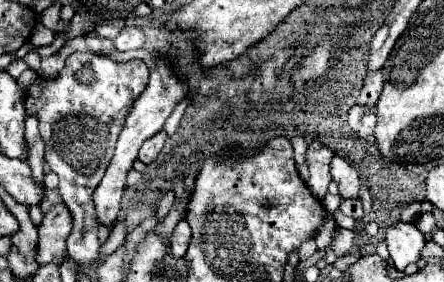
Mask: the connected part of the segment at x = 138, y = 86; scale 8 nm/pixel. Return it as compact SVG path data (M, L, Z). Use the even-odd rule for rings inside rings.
M74 52L68 56L66 66L56 76L52 76L52 78L36 76L32 86L26 92L24 108L28 114L36 116L36 120L38 120L40 136L46 144L44 158L46 158L50 170L58 174L60 196L62 196L64 204L70 208L72 218L74 218L74 228L72 228L72 234L68 236L68 256L78 260L82 266L94 266L100 260L100 256L98 256L100 242L96 238L98 226L96 226L96 218L94 218L92 194L104 176L108 162L112 160L114 146L116 146L118 134L124 126L124 120L126 120L134 100L144 92L146 84L148 84L148 68L142 60L132 60L132 62L122 64L122 62L110 60L108 56L100 56L100 54L92 54L92 52ZM82 68L90 68L94 72L94 82L80 84L76 80L76 72Z

